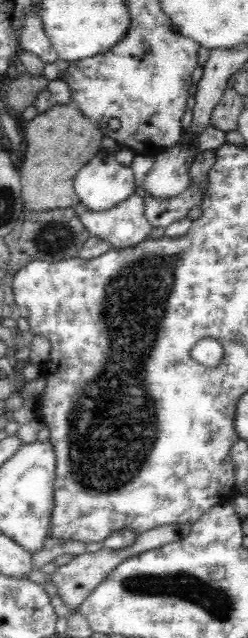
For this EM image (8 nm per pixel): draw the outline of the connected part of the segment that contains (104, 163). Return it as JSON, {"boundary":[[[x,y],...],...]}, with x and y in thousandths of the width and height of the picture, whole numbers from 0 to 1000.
{"boundary":[[[391,243],[298,277],[319,317],[367,332],[419,332],[544,304],[524,262],[496,262],[448,243]]]}

